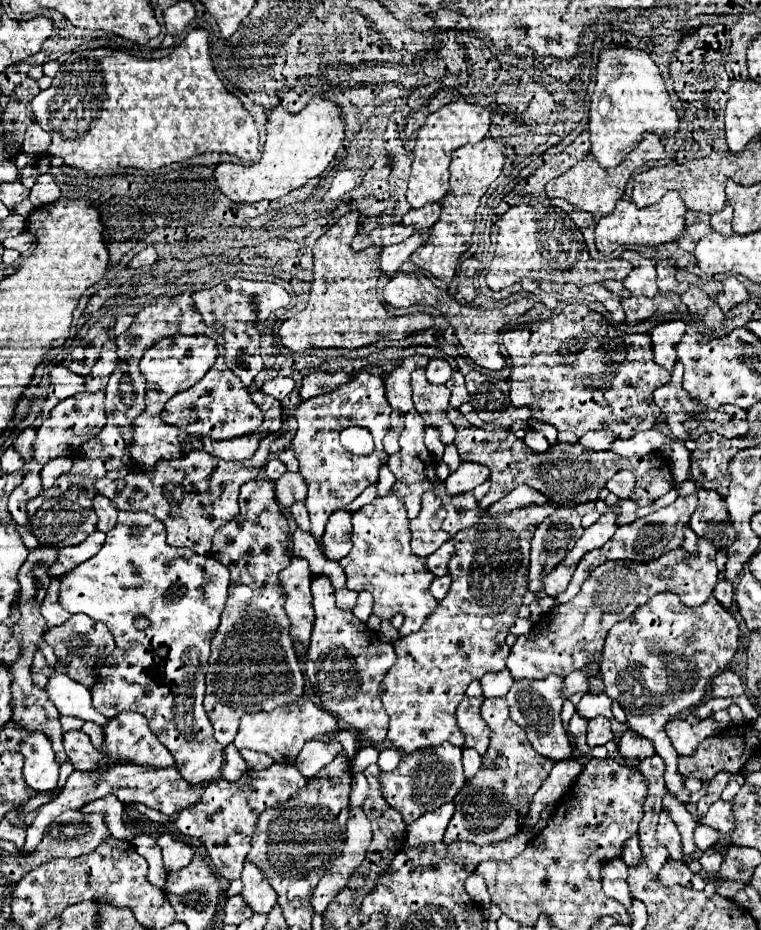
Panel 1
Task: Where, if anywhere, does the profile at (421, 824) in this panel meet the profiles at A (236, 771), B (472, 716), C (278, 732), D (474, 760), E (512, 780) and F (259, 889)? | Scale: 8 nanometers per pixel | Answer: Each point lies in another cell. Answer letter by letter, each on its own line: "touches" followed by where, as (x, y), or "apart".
A: apart
B: apart
C: apart
D: apart
E: touches (449, 820)
F: apart

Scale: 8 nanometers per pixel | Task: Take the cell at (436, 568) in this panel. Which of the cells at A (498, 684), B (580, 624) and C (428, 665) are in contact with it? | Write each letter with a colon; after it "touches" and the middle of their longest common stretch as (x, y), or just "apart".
A: apart
B: apart
C: touches (452, 555)

